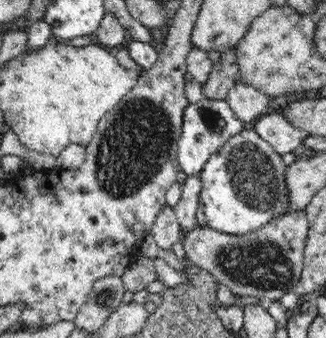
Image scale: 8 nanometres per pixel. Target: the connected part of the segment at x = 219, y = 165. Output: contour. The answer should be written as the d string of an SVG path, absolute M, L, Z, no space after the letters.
M247 127L234 134L210 156L200 173L202 189L196 211L198 226L239 236L286 215L290 211L286 168L282 156L252 129Z

